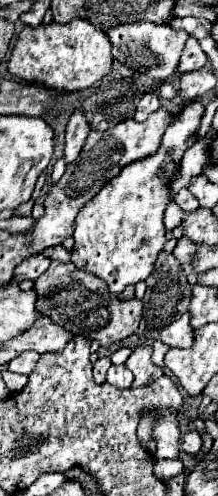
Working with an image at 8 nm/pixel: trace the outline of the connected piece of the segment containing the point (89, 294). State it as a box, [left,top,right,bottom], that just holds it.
[34,262,142,346]

